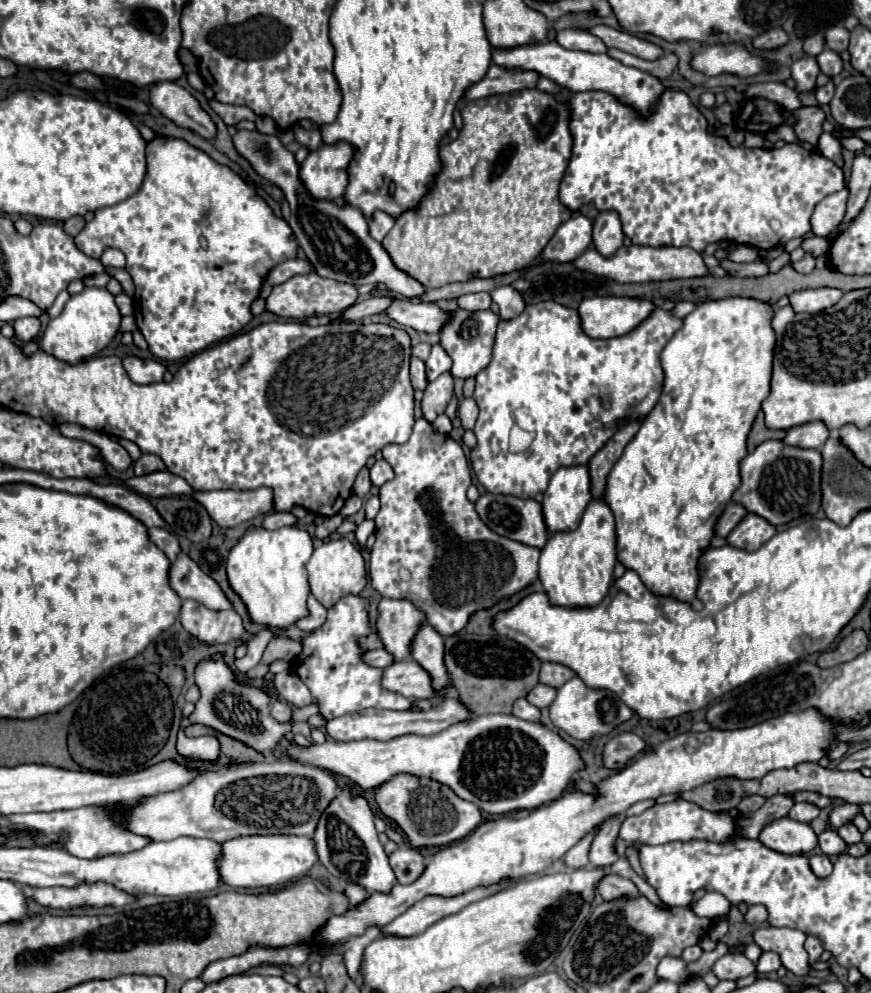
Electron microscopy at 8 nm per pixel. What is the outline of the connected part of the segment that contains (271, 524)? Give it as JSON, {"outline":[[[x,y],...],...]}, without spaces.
{"outline":[[[270,513],[264,517],[262,525],[266,529],[278,529],[278,527],[284,527],[284,525],[296,525],[298,523],[298,517],[294,513]]]}

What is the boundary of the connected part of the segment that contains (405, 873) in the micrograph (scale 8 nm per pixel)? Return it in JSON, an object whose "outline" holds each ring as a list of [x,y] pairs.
{"outline":[[[404,847],[404,849],[396,849],[390,855],[390,867],[394,869],[400,885],[410,885],[424,873],[426,863],[424,863],[424,857],[416,849]]]}

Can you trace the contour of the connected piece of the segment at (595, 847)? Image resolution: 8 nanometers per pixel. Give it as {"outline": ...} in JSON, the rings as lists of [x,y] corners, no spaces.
{"outline":[[[612,815],[606,821],[602,821],[604,825],[600,827],[598,835],[594,837],[594,843],[590,849],[590,867],[592,869],[606,869],[618,859],[618,855],[612,853],[612,843],[618,837],[622,821],[624,821],[624,815]]]}

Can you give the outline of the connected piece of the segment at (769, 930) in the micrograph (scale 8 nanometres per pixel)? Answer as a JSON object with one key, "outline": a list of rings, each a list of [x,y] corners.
{"outline":[[[760,927],[752,931],[752,941],[762,951],[774,951],[780,955],[782,965],[796,973],[806,975],[810,971],[808,965],[808,953],[804,951],[804,933],[798,929],[788,927]]]}

